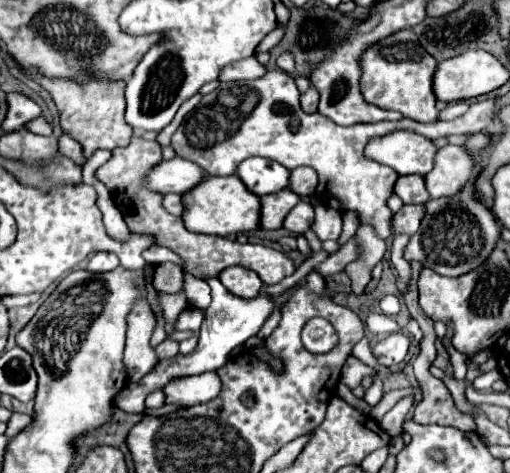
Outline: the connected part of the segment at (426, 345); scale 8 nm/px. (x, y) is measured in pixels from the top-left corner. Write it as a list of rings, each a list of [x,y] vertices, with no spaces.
[[[412,264],[412,286],[410,286],[410,292],[404,296],[404,302],[406,302],[408,310],[410,310],[410,316],[412,316],[414,320],[418,320],[420,330],[422,330],[422,334],[424,334],[422,340],[420,340],[420,354],[418,354],[418,358],[414,360],[414,374],[416,374],[416,380],[420,382],[420,386],[422,386],[424,398],[422,398],[422,400],[418,402],[418,406],[416,406],[414,420],[416,420],[418,424],[442,424],[442,426],[454,426],[454,428],[460,428],[460,430],[466,430],[466,432],[474,432],[474,430],[476,430],[476,424],[474,424],[472,416],[460,412],[460,410],[456,408],[452,396],[450,396],[450,390],[444,386],[444,382],[440,382],[438,378],[434,378],[434,376],[428,372],[432,360],[436,358],[436,346],[434,346],[434,342],[436,342],[436,332],[434,332],[434,322],[422,312],[422,308],[420,308],[420,304],[418,304],[416,278],[418,278],[418,272],[420,272],[420,270],[422,270],[422,264]]]

